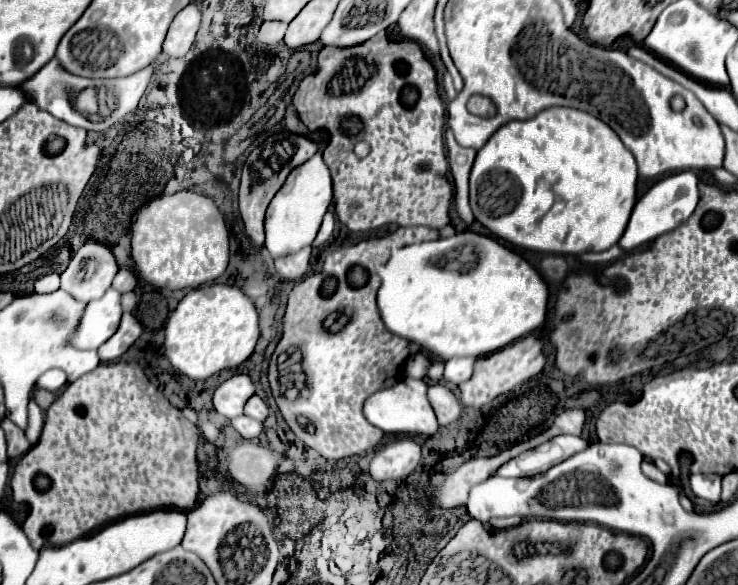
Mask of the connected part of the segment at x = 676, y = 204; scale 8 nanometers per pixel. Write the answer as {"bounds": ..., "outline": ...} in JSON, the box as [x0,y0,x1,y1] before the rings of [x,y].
{"bounds":[619,170,699,252],"outline":[[[685,170],[683,174],[671,174],[661,178],[659,182],[655,182],[635,204],[629,226],[625,230],[625,234],[619,240],[619,248],[623,252],[631,252],[633,248],[655,240],[657,236],[671,232],[673,228],[677,228],[679,224],[683,224],[695,210],[697,202],[699,202],[699,178],[693,170]]]}

